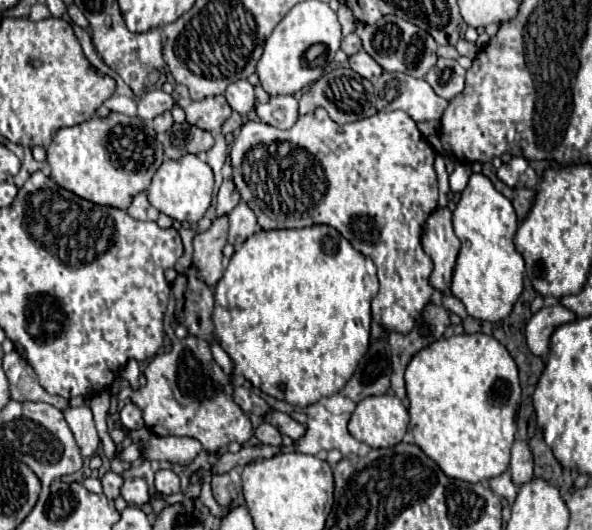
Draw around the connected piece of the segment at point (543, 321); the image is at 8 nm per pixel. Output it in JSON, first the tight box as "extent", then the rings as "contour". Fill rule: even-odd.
{"extent":[526,305,576,357],"contour":[[[562,305],[542,307],[536,315],[532,315],[532,319],[526,325],[526,343],[528,343],[528,349],[536,357],[546,357],[548,355],[550,335],[554,333],[554,329],[558,325],[570,323],[574,319],[576,319],[576,315],[570,309],[562,307]]]}

